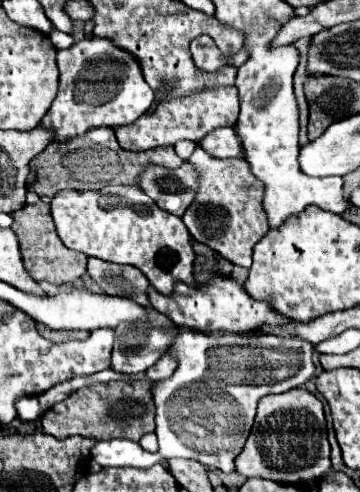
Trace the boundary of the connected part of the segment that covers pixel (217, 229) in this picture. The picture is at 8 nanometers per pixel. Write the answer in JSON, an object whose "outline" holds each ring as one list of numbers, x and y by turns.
{"outline":[[196,146,188,160,200,174,200,186,196,200,182,216,186,228,196,242,206,244,236,266,250,268,254,244,270,230,266,212,262,208,264,184,258,182,258,178,250,172,250,166,244,158,216,158]]}

